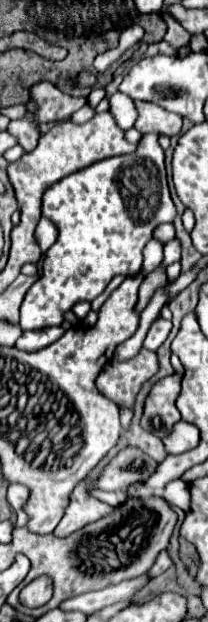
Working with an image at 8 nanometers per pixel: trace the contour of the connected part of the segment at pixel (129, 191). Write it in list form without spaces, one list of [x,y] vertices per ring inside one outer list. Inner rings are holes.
[[[146,133],[138,141],[134,153],[108,157],[90,167],[84,167],[70,177],[54,183],[42,199],[42,215],[52,219],[58,229],[56,243],[48,249],[42,261],[42,279],[36,281],[20,307],[20,325],[24,331],[44,329],[50,325],[60,325],[64,313],[70,311],[80,301],[92,301],[98,297],[114,275],[136,275],[142,267],[142,249],[152,239],[152,231],[160,223],[172,223],[176,217],[176,207],[170,199],[166,169],[164,169],[164,151],[158,145],[156,133]]]

